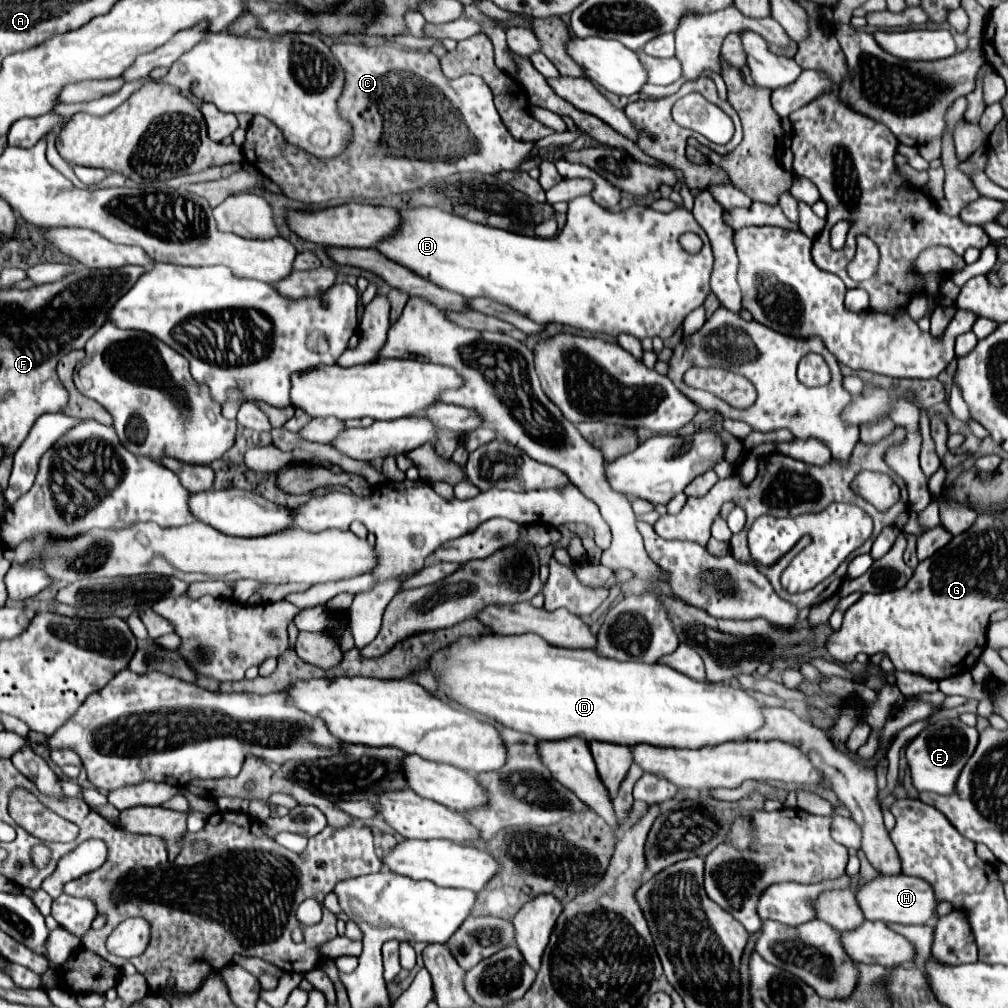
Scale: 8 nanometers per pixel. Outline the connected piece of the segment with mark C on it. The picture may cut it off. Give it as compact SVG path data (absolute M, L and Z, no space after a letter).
M333 44L331 50L347 72L347 88L343 90L339 108L343 110L343 118L351 120L355 128L355 140L343 156L337 156L335 160L307 156L301 148L287 144L279 128L263 116L255 116L247 128L247 140L243 144L245 160L279 184L283 194L293 200L305 204L323 204L337 198L373 200L423 188L437 178L451 176L453 172L473 170L481 174L497 174L501 170L515 170L535 146L533 142L519 142L509 134L483 78L469 74L457 80L447 80L439 68L439 58L431 52L413 52L393 46L369 48L359 44Z

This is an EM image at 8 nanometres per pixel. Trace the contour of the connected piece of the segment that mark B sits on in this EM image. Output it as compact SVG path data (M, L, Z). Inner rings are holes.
M577 196L573 200L569 200L569 210L567 210L567 224L563 226L563 230L559 232L559 236L553 238L539 238L539 236L521 236L515 232L507 232L501 228L491 228L491 226L483 226L471 220L465 220L461 216L455 216L451 212L439 210L439 208L413 208L413 210L401 210L403 218L407 220L407 224L403 224L403 232L399 232L399 236L395 236L395 240L387 240L387 244L379 244L379 252L391 256L397 264L403 264L407 268L411 268L413 272L419 272L419 276L431 280L433 284L439 284L451 292L463 294L465 298L491 298L497 300L501 304L507 304L509 308L515 308L517 312L523 312L527 318L539 322L539 324L563 324L563 326L573 326L577 330L587 330L593 334L609 334L609 336L619 336L619 334L631 334L637 340L643 338L655 338L659 336L661 340L671 338L677 328L683 324L685 316L689 312L693 312L695 308L703 306L711 288L709 288L709 278L713 272L713 250L709 244L707 234L703 232L703 228L697 224L697 220L693 218L693 214L685 208L673 210L669 214L663 212L655 212L649 206L631 206L623 212L609 212L605 208L599 208L599 204L591 198L591 196ZM685 232L695 232L701 236L703 240L703 248L697 254L689 254L681 248L679 244L679 236Z

